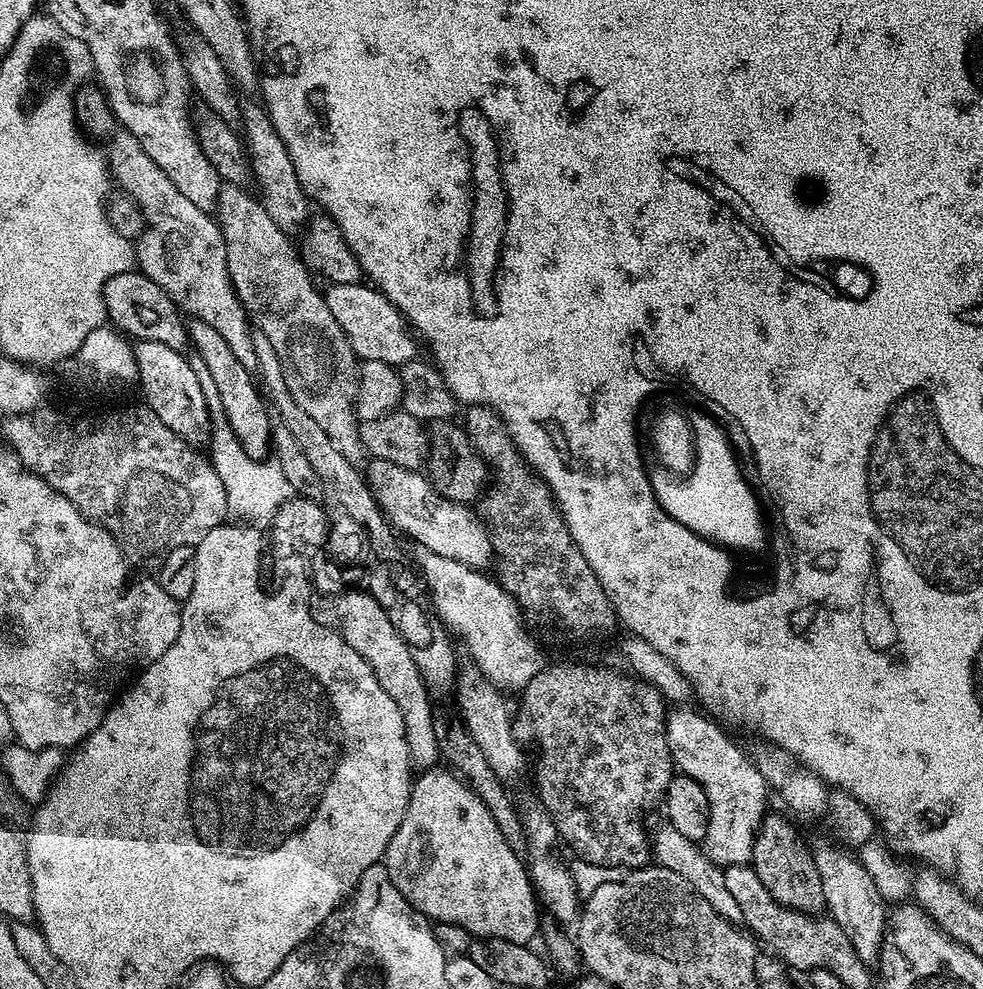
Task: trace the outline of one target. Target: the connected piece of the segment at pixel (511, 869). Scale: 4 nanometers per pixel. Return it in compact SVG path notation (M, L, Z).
M436 771L417 775L413 779L406 814L384 851L382 863L394 886L398 886L401 894L421 916L436 924L450 922L470 930L473 938L485 940L505 940L515 944L536 940L542 912L525 861L510 850L493 815L478 794L456 772Z

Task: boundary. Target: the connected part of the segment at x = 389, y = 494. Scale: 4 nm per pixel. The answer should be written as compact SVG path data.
M373 459L370 464L372 465L366 469L368 486L372 489L373 498L376 499L381 511L397 533L405 532L410 539L417 540L421 544L419 547L425 552L442 554L442 558L454 558L454 562L462 562L471 568L484 570L487 569L487 564L489 567L493 563L494 553L488 525L469 505L459 504L443 496L431 479L427 475L422 476L419 471L404 469L384 460Z

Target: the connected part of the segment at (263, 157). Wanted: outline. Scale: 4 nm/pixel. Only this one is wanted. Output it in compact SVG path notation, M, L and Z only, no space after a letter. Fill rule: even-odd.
M259 103L247 104L242 108L242 140L246 145L246 155L252 166L254 184L260 187L259 199L264 208L274 218L278 230L289 234L299 233L310 219L310 201L304 192L302 182L298 182L298 174L294 170L294 162L290 162L290 154L278 138L272 120L267 111Z

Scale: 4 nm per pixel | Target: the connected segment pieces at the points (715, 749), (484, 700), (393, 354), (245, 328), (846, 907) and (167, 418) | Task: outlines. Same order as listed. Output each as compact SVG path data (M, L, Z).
M669 711L668 741L672 761L683 775L694 778L706 790L710 802L710 826L702 842L704 853L724 868L733 868L736 864L751 865L756 835L769 811L770 785L761 774L757 761L751 760L715 724L717 721L712 720L707 720L700 712Z
M461 671L458 676L458 690L462 692L460 708L464 711L463 727L467 729L474 742L481 747L494 774L505 786L512 786L512 783L524 772L525 752L520 741L512 734L513 713L510 708L508 712L507 702L500 697L503 696L501 689L483 678L478 678L475 671L472 672Z
M364 282L332 284L329 289L329 292L323 293L323 298L330 306L330 314L338 318L357 358L361 361L386 362L393 366L401 366L417 359L418 340L413 329L383 292Z
M123 130L117 132L112 145L106 148L106 159L110 165L111 179L114 178L120 183L119 191L131 196L144 215L146 227L134 244L139 271L166 290L168 296L185 315L209 323L222 338L225 338L230 350L237 355L238 362L249 371L255 371L258 364L254 352L253 331L246 320L247 309L241 303L229 277L226 242L222 238L220 225L205 209L194 206L190 198L185 198L180 193L178 186L174 186L174 182L166 178L164 171L152 161L146 150L142 150L142 146L129 132Z
M824 844L814 852L818 874L822 874L826 912L842 926L842 930L846 930L846 936L850 938L850 944L854 946L858 958L862 958L864 964L872 966L879 961L880 952L884 949L884 938L890 927L890 908L878 892L874 878L866 872L859 855L847 847L839 847Z
M136 340L136 374L138 385L144 391L147 407L181 436L187 444L193 446L207 445L212 435L212 423L206 406L206 398L202 394L202 386L198 382L198 374L194 374L191 359L184 352L170 350L162 342Z

